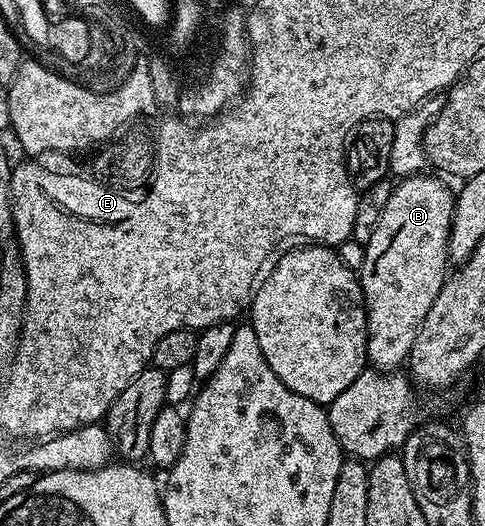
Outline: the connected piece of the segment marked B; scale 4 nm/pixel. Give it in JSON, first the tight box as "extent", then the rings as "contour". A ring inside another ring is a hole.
{"extent":[358,174,455,372],"contour":[[[423,174],[401,179],[393,187],[390,201],[374,228],[374,236],[370,236],[363,247],[364,263],[358,266],[358,274],[368,313],[367,361],[377,370],[392,372],[407,363],[408,354],[414,348],[414,336],[418,336],[418,328],[422,328],[422,320],[426,320],[430,304],[438,300],[438,292],[450,273],[448,241],[452,231],[455,195],[444,186],[443,179],[436,178]]]}

